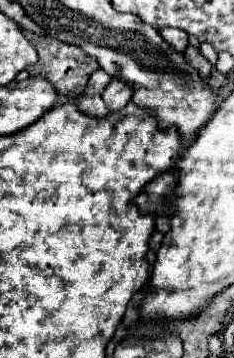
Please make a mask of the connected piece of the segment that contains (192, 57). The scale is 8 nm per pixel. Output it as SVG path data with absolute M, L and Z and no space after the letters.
M187 46L187 50L185 50L185 58L187 58L187 62L189 62L191 66L195 66L195 68L199 70L199 74L201 74L203 78L209 76L209 72L211 72L213 66L207 62L207 58L205 58L197 48Z

